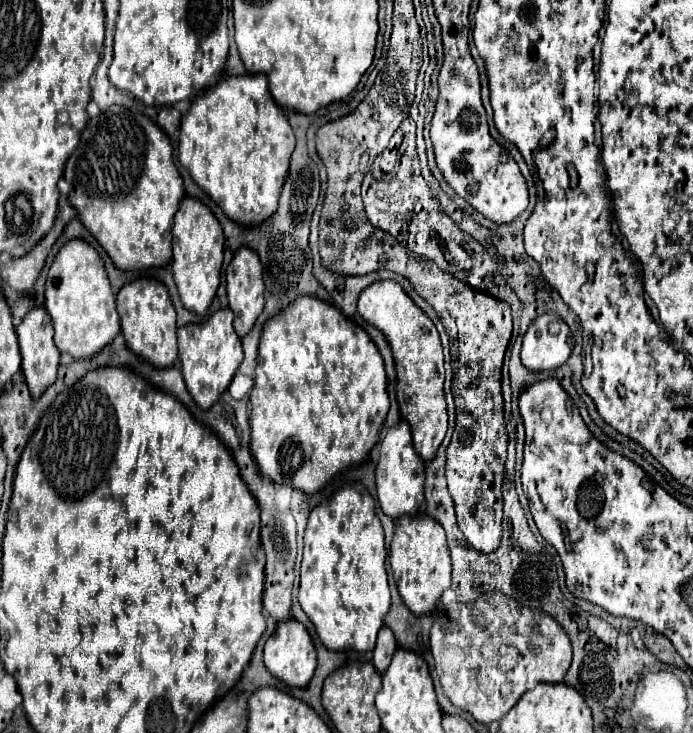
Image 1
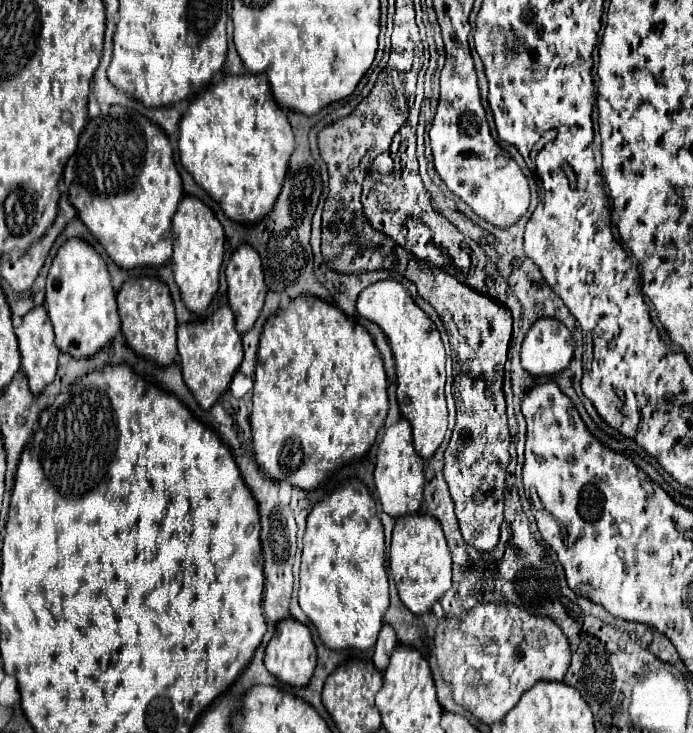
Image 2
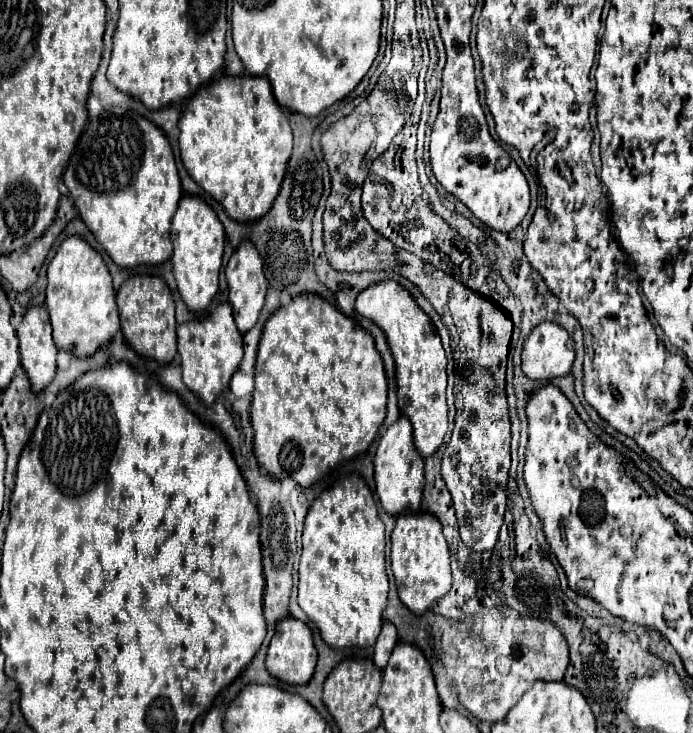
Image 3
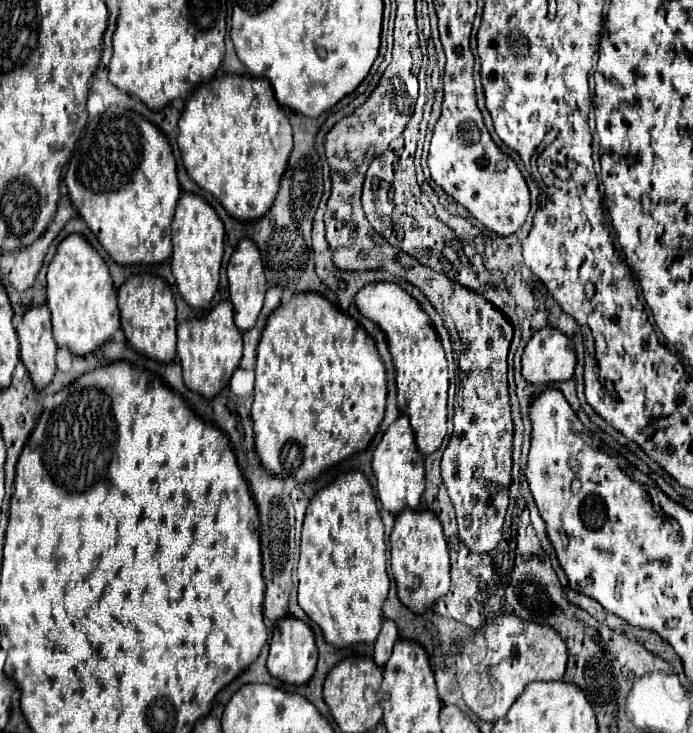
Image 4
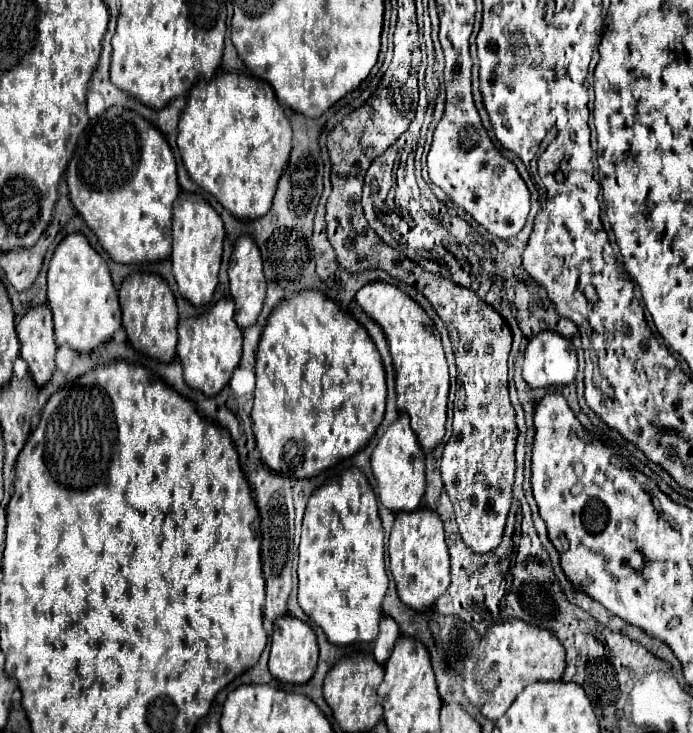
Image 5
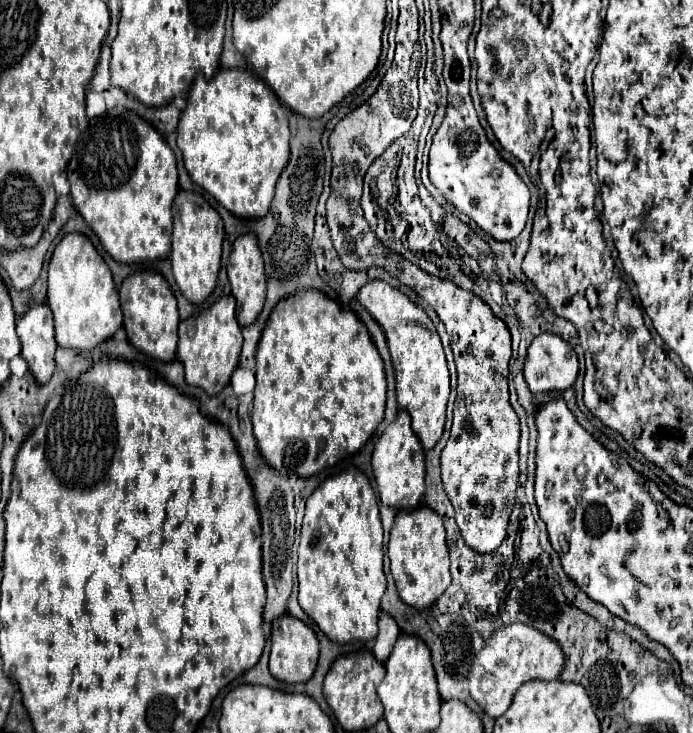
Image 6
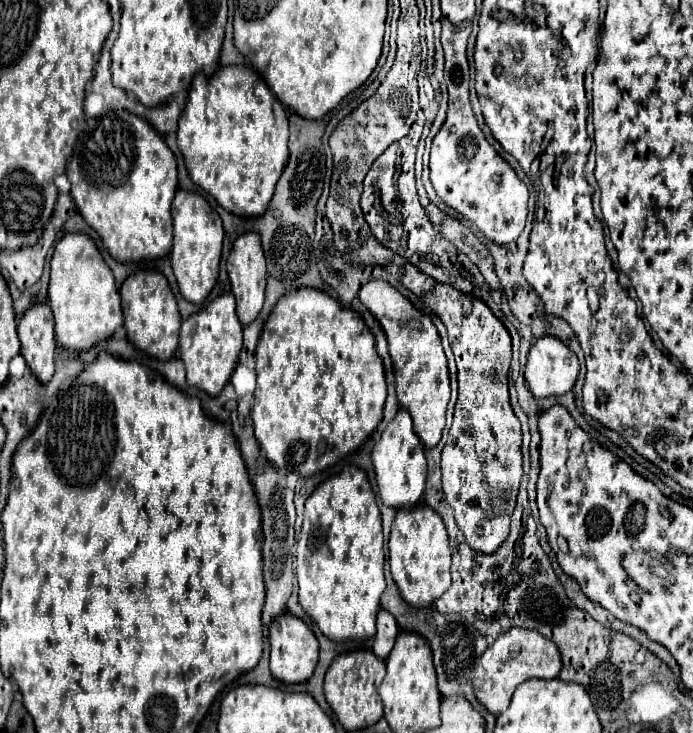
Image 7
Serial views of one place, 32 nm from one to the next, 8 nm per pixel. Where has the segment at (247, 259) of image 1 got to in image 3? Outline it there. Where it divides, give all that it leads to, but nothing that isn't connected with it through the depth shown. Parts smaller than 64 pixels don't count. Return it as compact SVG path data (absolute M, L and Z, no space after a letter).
M248 240L242 242L238 246L238 250L230 256L228 266L226 266L226 280L228 280L228 298L230 298L230 304L234 310L234 320L236 320L238 330L244 334L256 324L258 314L264 306L266 290L268 290L268 284L266 284L266 278L262 272L262 260L252 242L248 242Z

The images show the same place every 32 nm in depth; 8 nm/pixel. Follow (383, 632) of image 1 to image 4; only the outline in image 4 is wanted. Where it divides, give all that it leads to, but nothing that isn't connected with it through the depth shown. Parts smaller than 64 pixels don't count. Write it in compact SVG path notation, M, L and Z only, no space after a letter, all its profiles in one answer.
M392 620L382 622L382 632L374 644L374 662L382 668L388 662L388 656L392 654L392 648L398 640L398 628Z

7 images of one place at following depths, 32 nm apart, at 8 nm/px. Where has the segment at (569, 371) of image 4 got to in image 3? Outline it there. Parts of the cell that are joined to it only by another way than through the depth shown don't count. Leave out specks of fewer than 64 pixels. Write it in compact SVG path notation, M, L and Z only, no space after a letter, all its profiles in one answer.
M540 322L522 346L522 370L532 380L552 380L570 372L574 340L556 322Z

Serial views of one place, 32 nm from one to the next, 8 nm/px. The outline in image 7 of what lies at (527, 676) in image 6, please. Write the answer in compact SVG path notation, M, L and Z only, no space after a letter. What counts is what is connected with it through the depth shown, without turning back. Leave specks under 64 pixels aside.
M514 626L508 632L502 632L478 658L472 670L472 690L478 702L494 716L500 716L512 700L514 690L530 680L530 678L542 678L550 680L556 678L562 670L562 656L556 644L552 640L536 634L534 630Z

